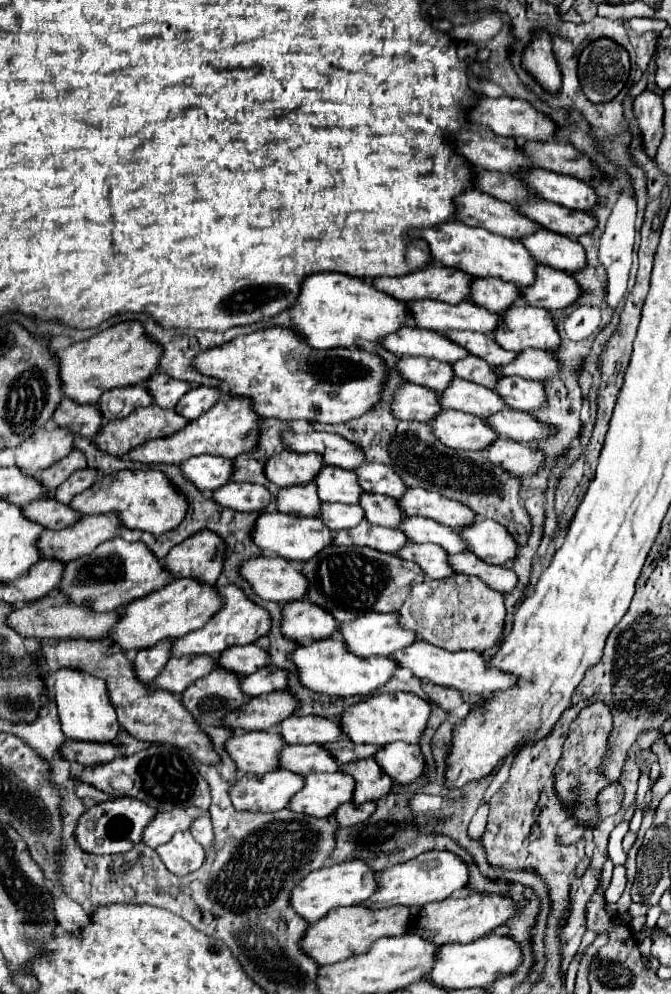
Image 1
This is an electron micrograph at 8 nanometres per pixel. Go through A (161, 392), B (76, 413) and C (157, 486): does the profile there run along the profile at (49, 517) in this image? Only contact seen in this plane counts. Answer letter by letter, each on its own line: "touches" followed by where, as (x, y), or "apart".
A: apart
B: apart
C: touches (75, 510)

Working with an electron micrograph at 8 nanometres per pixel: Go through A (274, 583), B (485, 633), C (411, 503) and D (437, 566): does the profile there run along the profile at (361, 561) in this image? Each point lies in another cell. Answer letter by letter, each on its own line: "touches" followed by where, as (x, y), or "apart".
A: touches (307, 579)
B: touches (408, 592)
C: apart
D: touches (413, 562)

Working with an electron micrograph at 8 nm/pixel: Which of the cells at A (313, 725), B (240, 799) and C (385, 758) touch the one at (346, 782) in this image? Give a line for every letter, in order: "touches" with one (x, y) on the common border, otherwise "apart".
A: apart
B: touches (297, 792)
C: apart

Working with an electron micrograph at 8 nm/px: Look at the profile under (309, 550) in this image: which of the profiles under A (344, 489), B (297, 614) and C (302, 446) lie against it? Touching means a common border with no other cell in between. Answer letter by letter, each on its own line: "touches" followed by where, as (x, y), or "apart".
A: apart
B: apart
C: apart

